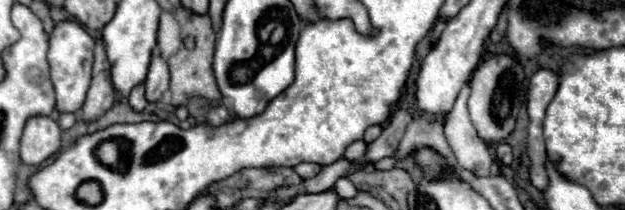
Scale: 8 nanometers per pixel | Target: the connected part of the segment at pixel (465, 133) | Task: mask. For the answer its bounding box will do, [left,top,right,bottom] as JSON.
[445,84,493,176]

